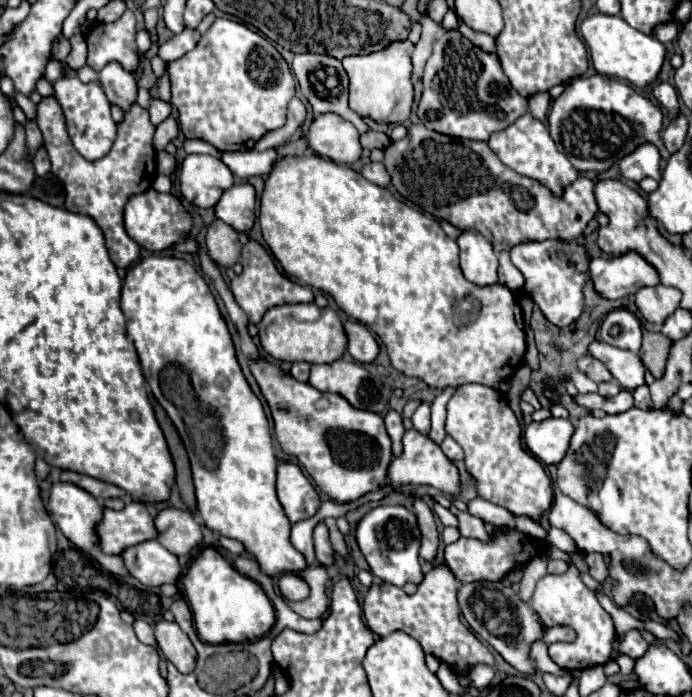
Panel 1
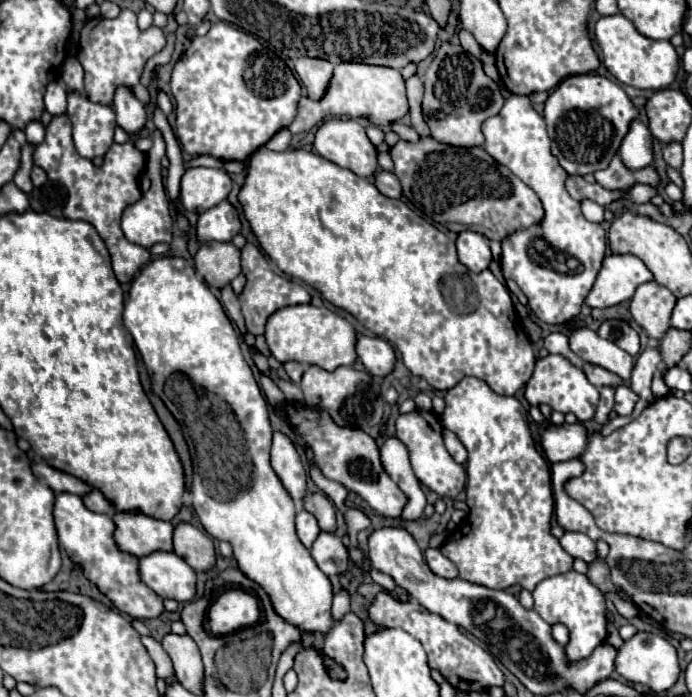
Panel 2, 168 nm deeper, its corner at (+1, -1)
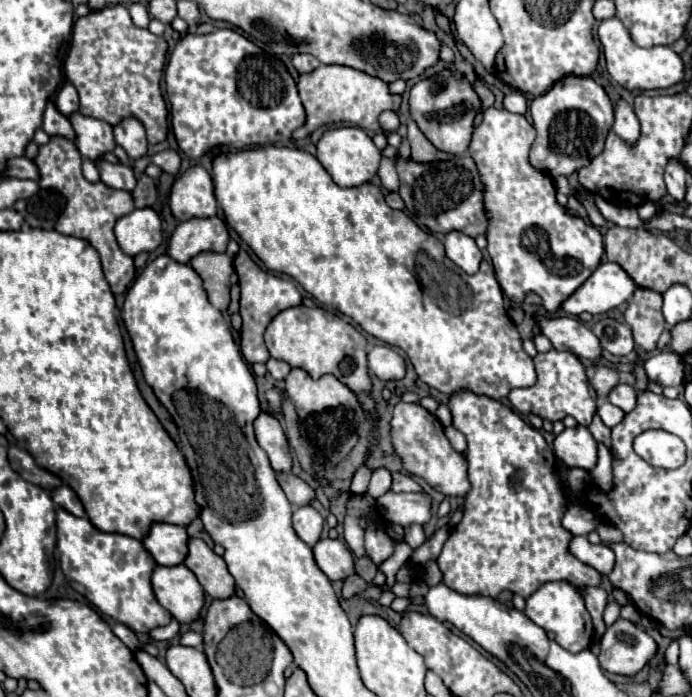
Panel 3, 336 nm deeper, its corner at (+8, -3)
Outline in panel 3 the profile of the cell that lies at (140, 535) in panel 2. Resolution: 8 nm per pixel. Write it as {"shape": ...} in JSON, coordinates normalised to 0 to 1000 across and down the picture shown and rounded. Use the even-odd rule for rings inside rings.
{"shape":[[[223,750],[205,782],[228,811],[260,811],[269,799],[269,776],[272,765],[266,756]]]}

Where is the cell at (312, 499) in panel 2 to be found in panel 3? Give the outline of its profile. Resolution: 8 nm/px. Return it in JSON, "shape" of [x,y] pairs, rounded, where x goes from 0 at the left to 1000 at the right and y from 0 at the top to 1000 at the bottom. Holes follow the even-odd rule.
{"shape":[[[405,679],[402,681],[402,693],[410,702],[410,707],[413,707],[413,713],[416,713],[416,719],[422,725],[436,727],[436,725],[448,725],[451,722],[454,702],[445,693],[439,693],[436,687],[431,687],[428,681],[422,681],[422,679]]]}

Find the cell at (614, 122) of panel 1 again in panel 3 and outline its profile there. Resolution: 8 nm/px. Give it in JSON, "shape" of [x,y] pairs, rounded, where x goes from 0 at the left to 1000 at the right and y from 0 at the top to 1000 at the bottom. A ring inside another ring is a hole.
{"shape":[[[821,108],[801,119],[795,131],[769,145],[766,165],[777,191],[766,214],[766,234],[803,257],[809,251],[821,254],[838,240],[850,240],[850,234],[873,217],[876,194],[884,185],[887,148],[873,125],[853,110]]]}

